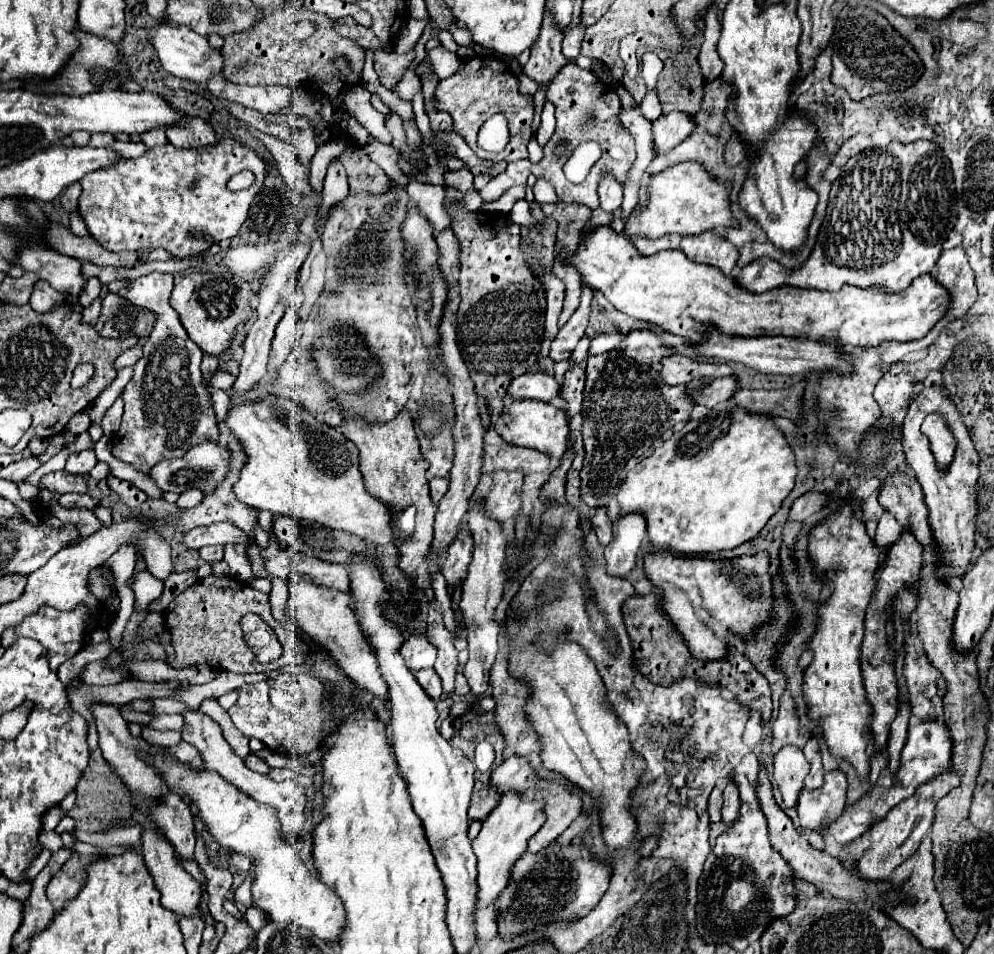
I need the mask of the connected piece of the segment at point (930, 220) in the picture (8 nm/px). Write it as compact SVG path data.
M922 139L906 145L892 141L884 149L862 151L842 167L840 179L832 183L830 201L818 233L816 247L810 259L800 269L786 271L774 259L760 257L742 267L736 283L740 289L752 293L764 293L780 285L836 291L846 283L858 287L882 285L886 291L902 291L912 283L912 279L932 271L932 267L940 259L944 237L948 235L948 231L954 229L956 217L956 189L950 161L944 151L936 143Z

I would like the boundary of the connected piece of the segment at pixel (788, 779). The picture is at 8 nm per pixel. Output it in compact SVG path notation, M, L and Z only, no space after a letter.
M788 745L774 755L774 779L778 783L786 807L796 805L798 793L802 789L802 781L808 775L808 771L810 765L800 747Z

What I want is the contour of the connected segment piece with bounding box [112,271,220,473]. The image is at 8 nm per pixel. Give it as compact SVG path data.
M154 271L134 279L130 289L118 291L118 295L130 299L134 305L142 305L158 315L156 327L144 345L144 357L134 365L134 377L124 387L122 425L120 433L112 437L112 455L144 473L162 459L182 457L194 445L206 441L216 443L220 435L210 389L200 371L202 351L188 333L184 333L180 317L176 317L176 311L168 303L172 287L172 273Z

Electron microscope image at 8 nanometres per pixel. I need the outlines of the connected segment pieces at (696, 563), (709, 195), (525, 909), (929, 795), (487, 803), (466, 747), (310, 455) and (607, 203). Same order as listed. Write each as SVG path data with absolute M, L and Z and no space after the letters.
M658 551L654 555L644 557L644 569L650 581L662 589L662 609L678 627L680 635L688 643L692 655L696 659L720 659L728 649L726 635L750 635L758 625L768 621L768 611L772 607L772 587L768 577L768 555L746 555L724 561L710 559L690 559L690 557L674 557L670 551Z
M682 161L682 163L670 165L664 171L660 171L660 173L650 177L650 181L646 185L646 203L644 205L638 203L634 207L634 211L624 221L622 233L630 241L634 241L638 235L646 235L648 239L660 239L660 237L670 235L670 233L696 235L696 233L702 233L702 231L708 231L708 229L714 229L714 227L728 227L728 225L732 225L732 215L730 215L730 209L728 209L728 191L722 185L718 185L704 171L704 167L700 163Z
M550 845L544 849L544 853L524 853L524 857L516 861L516 869L512 869L506 891L502 891L496 899L500 911L498 931L504 937L510 937L528 931L534 925L544 925L558 919L576 919L594 909L594 905L608 889L608 877L610 867L596 863L584 853L584 847L578 845Z
M952 771L942 773L940 777L936 777L936 781L928 781L924 785L920 785L920 789L916 789L916 793L910 799L904 799L900 805L892 807L888 811L888 815L868 831L870 839L880 839L880 845L866 849L864 855L856 861L858 877L864 881L886 881L900 863L904 863L908 857L912 857L916 853L922 837L932 827L936 801L940 797L944 797L950 789L958 787L958 783L960 783L960 779L956 773L952 773Z
M480 771L474 773L476 785L474 785L474 793L472 793L470 809L468 809L470 819L480 819L482 821L496 807L496 803L500 799L492 793L492 789L488 789L488 777L490 777L490 773L480 773Z
M472 709L464 713L462 717L454 719L454 737L450 739L450 745L460 747L466 757L474 759L474 749L480 741L492 743L496 751L496 761L498 765L502 761L502 751L504 751L504 741L500 741L500 733L496 733L494 721L492 721L492 711L488 713L474 713Z
M272 393L260 397L258 401L244 401L230 407L224 425L240 441L246 455L246 465L240 469L238 481L234 483L234 493L242 503L274 513L286 513L296 519L318 521L334 529L344 529L378 547L386 547L396 541L396 533L390 527L388 509L376 497L366 493L358 469L358 449L348 437L342 435L340 429L322 423L308 409L296 405L288 397L278 397Z
M604 175L598 183L598 197L604 211L614 211L622 205L622 185L612 175Z

